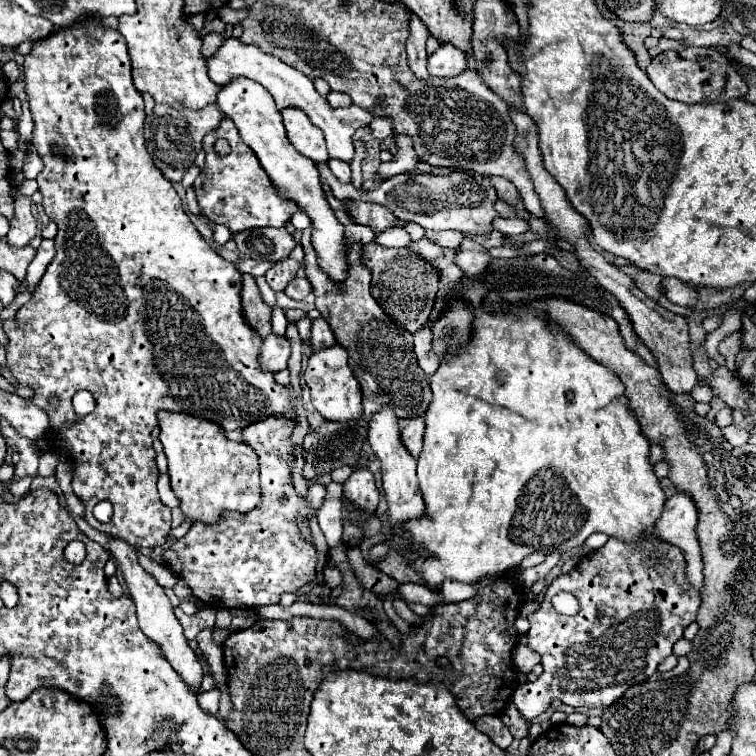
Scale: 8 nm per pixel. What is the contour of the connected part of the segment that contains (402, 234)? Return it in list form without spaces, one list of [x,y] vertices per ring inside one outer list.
[[[394,227],[379,234],[375,241],[388,248],[401,248],[406,247],[411,239],[403,228]]]

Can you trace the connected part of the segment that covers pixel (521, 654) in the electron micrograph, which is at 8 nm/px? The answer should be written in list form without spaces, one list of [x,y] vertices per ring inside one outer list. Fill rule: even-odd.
[[[517,645],[515,653],[513,653],[513,665],[519,673],[529,673],[533,669],[535,675],[541,675],[543,673],[543,667],[537,665],[541,661],[541,657],[531,651],[527,645]]]

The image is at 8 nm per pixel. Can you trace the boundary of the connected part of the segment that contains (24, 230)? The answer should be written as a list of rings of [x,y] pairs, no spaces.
[[[31,197],[15,199],[15,219],[11,219],[11,229],[5,237],[7,243],[11,243],[11,247],[27,247],[29,241],[37,235],[31,207],[33,207]]]

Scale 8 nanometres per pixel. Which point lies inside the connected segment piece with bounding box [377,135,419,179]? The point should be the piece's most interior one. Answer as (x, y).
(405, 159)

